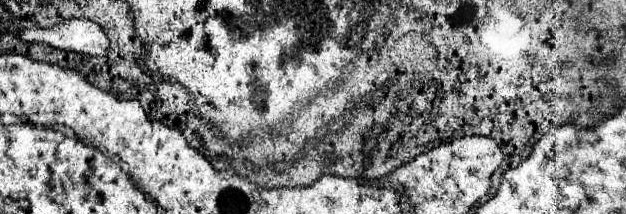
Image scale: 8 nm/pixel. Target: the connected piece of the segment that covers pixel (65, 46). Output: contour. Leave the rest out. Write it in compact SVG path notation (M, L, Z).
M69 18L51 28L23 28L19 38L23 42L43 42L59 50L73 50L91 56L105 56L109 48L105 30L87 18Z

